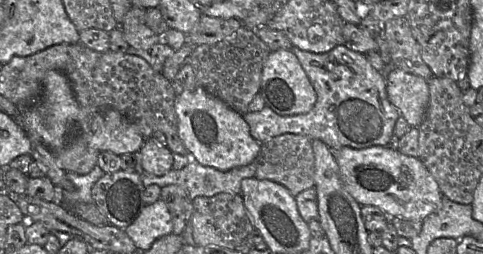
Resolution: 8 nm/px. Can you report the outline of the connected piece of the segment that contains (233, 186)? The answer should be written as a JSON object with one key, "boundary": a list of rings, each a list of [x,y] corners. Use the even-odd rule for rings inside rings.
{"boundary":[[[188,153],[189,163],[180,170],[171,169],[163,176],[141,174],[145,187],[156,184],[161,188],[168,185],[179,185],[186,189],[193,200],[198,196],[212,197],[219,193],[236,193],[241,195],[243,179],[253,178],[256,173],[256,162],[246,166],[221,171],[214,167],[204,166]]]}

